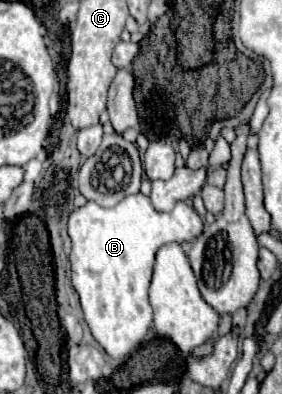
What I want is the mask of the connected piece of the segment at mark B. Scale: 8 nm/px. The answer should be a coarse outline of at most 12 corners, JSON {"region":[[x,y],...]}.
{"region":[[150,197],[70,213],[72,285],[110,357],[152,325],[156,249],[204,221]]}

